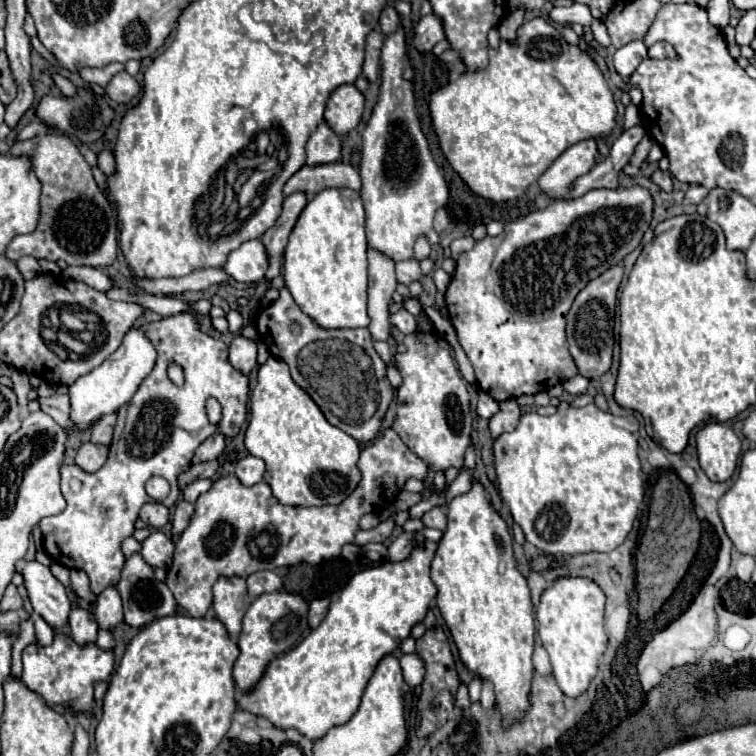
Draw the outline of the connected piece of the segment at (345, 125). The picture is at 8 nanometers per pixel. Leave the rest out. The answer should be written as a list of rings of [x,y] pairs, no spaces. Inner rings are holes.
[[[343,84],[327,102],[325,122],[335,134],[345,136],[353,128],[357,128],[363,114],[363,102],[363,94],[353,84]]]

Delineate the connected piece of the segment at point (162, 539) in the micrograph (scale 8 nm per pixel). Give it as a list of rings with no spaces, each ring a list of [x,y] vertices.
[[[155,530],[145,542],[141,556],[153,568],[169,568],[173,562],[173,542],[163,532]]]

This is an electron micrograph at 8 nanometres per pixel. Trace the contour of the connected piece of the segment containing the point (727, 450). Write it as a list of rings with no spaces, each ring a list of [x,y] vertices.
[[[709,422],[697,432],[699,466],[713,482],[723,482],[733,476],[739,452],[741,440],[725,424]]]

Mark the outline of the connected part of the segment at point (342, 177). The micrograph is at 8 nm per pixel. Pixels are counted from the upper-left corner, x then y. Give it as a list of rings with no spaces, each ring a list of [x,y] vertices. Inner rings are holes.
[[[335,162],[335,164],[321,164],[321,166],[303,166],[299,172],[295,172],[283,192],[295,194],[295,192],[303,192],[307,194],[307,198],[319,194],[325,188],[351,188],[351,190],[359,190],[361,188],[361,178],[357,176],[357,170],[349,164],[343,162]]]

